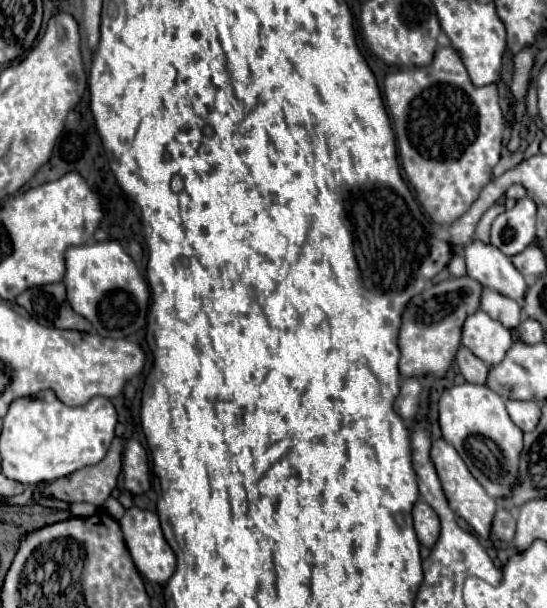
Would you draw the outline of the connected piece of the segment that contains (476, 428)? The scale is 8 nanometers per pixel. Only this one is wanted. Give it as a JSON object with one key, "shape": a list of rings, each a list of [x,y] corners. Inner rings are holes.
{"shape":[[[454,385],[440,397],[440,429],[468,465],[470,473],[480,481],[494,499],[506,497],[518,479],[518,457],[522,451],[522,431],[506,413],[504,399],[486,385]]]}

